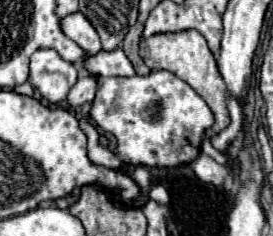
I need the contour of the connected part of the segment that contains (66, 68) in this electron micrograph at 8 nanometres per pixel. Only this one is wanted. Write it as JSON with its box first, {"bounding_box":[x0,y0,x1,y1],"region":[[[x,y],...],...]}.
{"bounding_box":[30,48,78,104],"region":[[[42,48],[30,56],[30,84],[50,102],[58,104],[78,80],[74,64],[62,60],[54,50]]]}

